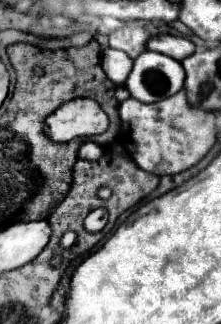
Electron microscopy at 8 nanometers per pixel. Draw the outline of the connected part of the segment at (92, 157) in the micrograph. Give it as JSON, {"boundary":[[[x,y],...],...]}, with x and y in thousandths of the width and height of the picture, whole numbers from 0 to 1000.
{"boundary":[[[398,435],[398,441],[380,441],[380,448],[362,454],[353,485],[362,485],[362,491],[389,491],[389,497],[443,497],[443,491],[462,485],[462,454],[434,448],[434,441],[416,441],[416,435]]]}

